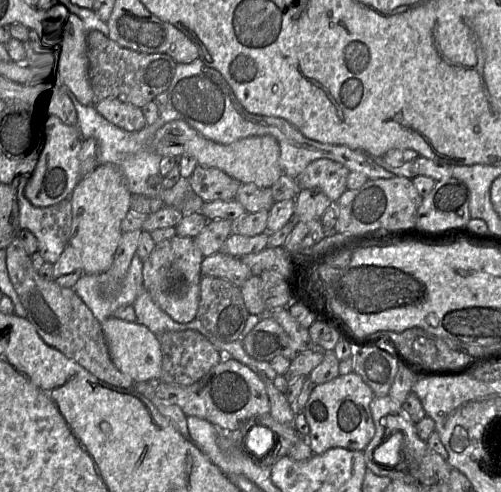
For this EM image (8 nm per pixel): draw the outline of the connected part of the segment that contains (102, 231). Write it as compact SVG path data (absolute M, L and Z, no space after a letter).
M113 164L99 165L75 187L70 196L73 217L70 245L80 256L83 274L100 275L112 266L122 236L121 223L130 211L131 195Z

